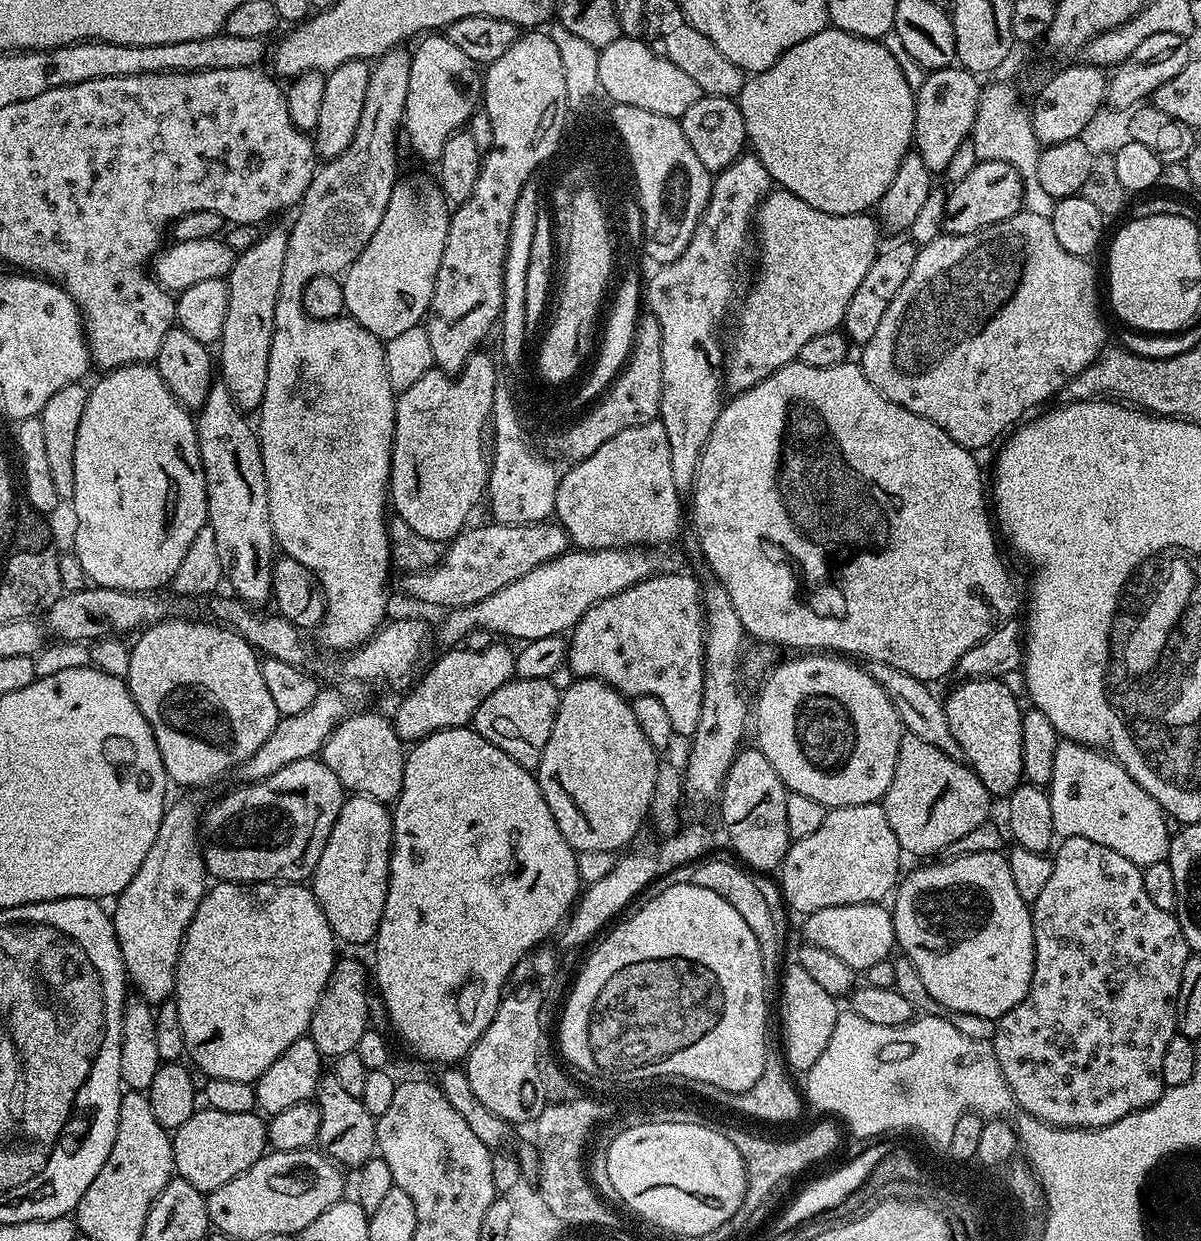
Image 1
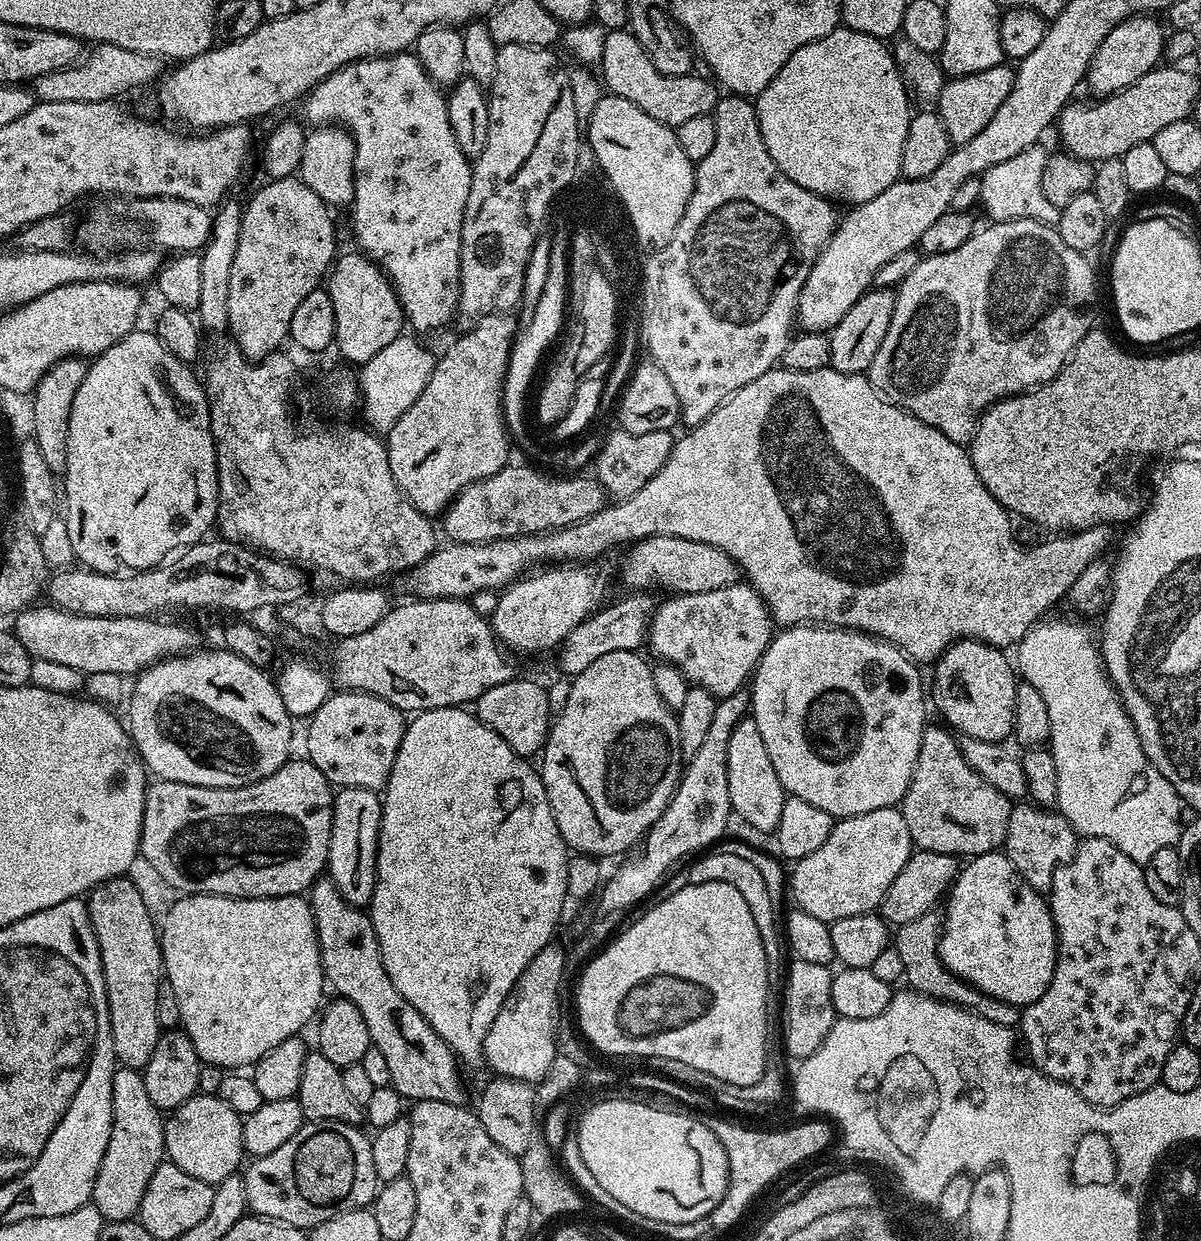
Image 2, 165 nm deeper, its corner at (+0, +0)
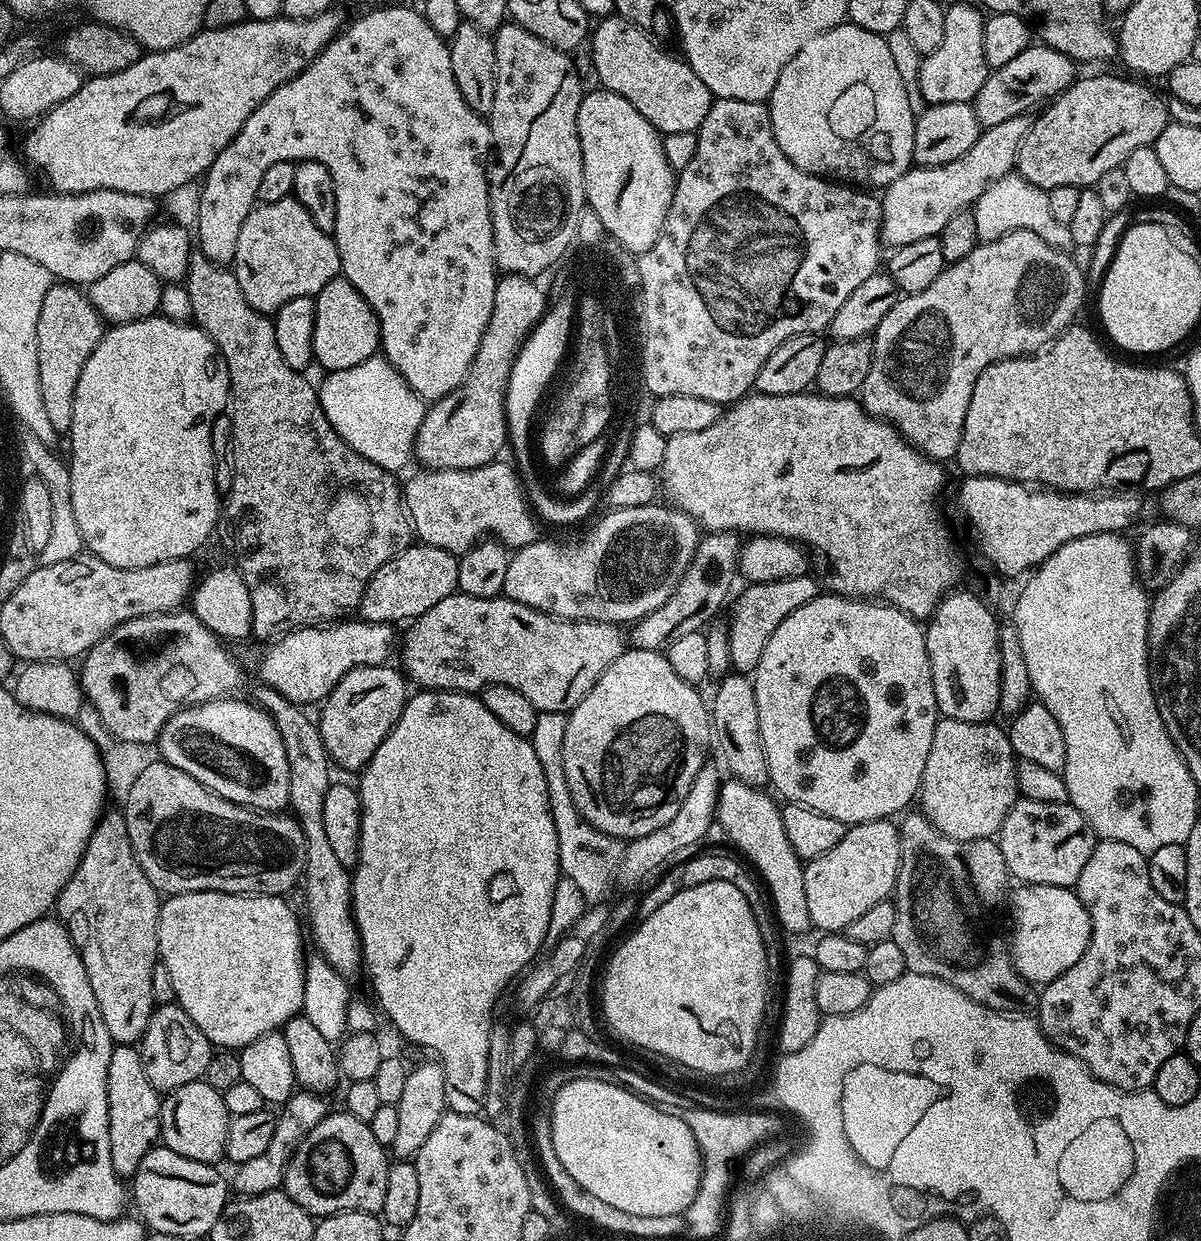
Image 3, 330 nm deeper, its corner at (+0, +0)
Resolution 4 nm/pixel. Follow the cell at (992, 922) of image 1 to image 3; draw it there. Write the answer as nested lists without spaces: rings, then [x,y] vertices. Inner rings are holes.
[[[1020,884],[1017,889],[1010,896],[1012,964],[1020,971],[1020,976],[1033,986],[1043,986],[1070,970],[1070,966],[1074,966],[1074,962],[1086,954],[1086,946],[1092,941],[1090,914],[1072,888]]]

